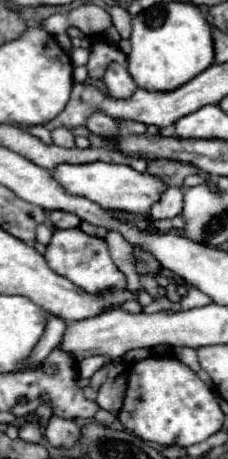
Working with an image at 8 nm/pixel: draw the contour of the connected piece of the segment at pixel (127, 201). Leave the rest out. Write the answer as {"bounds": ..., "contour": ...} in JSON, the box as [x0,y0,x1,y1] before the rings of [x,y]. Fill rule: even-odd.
{"bounds":[52,163,164,215],"contour":[[[62,163],[52,171],[52,177],[66,189],[70,195],[86,197],[100,207],[108,211],[118,213],[144,213],[148,215],[152,203],[158,201],[158,195],[164,191],[164,183],[158,177],[152,177],[148,173],[138,173],[132,167],[126,165],[114,165],[114,163],[86,163],[86,165],[68,165]]]}

